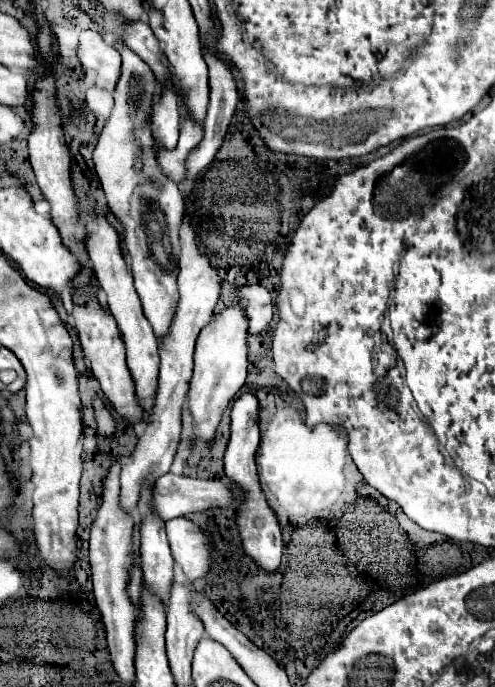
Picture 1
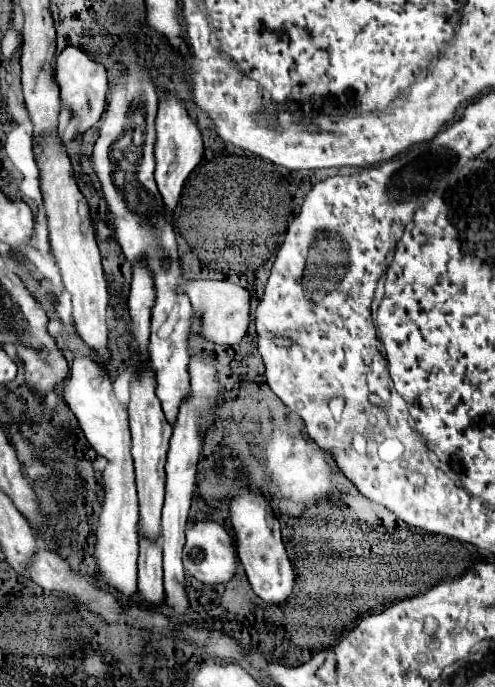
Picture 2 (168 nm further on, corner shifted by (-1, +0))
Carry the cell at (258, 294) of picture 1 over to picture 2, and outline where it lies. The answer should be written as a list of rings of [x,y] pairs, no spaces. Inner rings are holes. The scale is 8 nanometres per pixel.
[[[186,281],[182,283],[182,291],[190,295],[192,303],[192,333],[204,337],[206,341],[218,345],[236,345],[248,329],[250,323],[250,293],[228,281]]]

